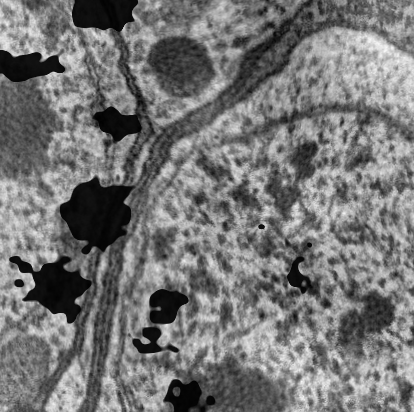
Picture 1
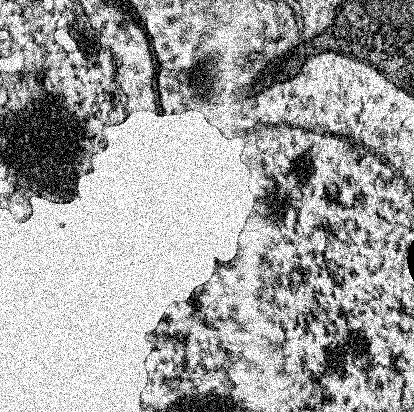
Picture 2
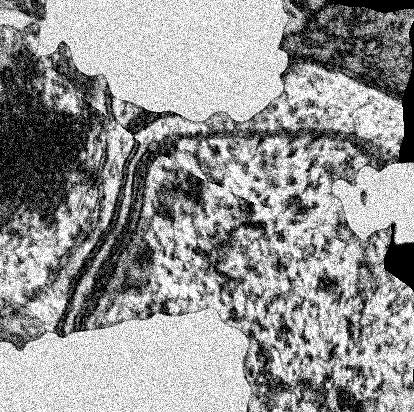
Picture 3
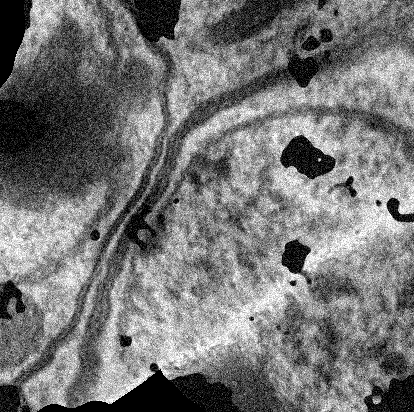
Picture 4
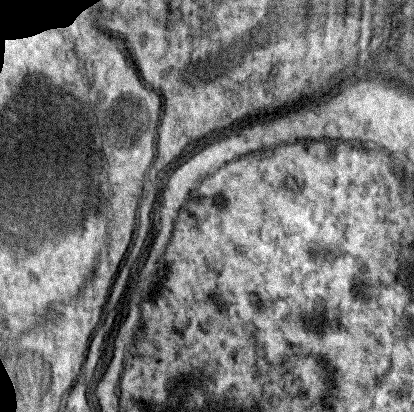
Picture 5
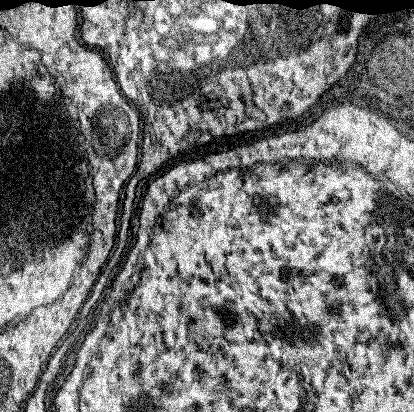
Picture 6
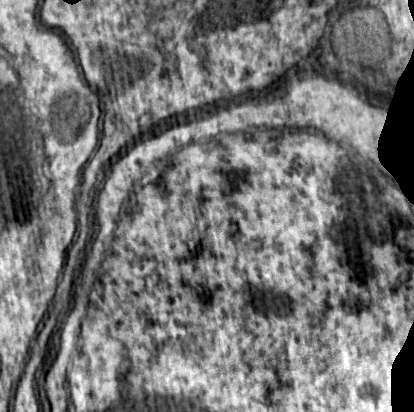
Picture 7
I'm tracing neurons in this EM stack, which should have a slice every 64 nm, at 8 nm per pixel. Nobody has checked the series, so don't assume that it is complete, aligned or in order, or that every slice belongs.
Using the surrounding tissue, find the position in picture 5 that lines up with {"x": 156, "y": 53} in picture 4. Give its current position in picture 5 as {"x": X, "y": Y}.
{"x": 148, "y": 87}

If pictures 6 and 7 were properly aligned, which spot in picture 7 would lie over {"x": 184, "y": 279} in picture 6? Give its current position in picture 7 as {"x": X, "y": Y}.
{"x": 159, "y": 261}

